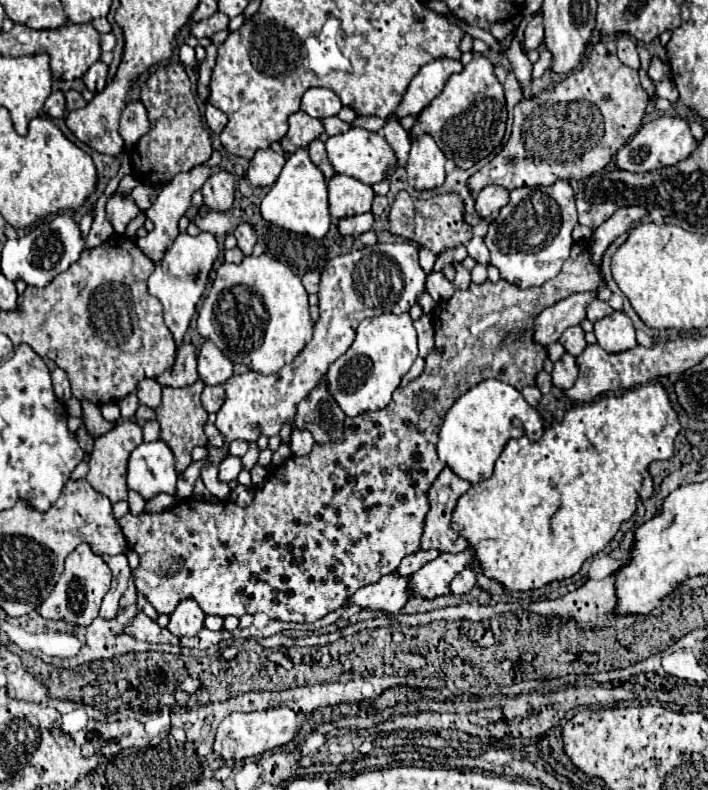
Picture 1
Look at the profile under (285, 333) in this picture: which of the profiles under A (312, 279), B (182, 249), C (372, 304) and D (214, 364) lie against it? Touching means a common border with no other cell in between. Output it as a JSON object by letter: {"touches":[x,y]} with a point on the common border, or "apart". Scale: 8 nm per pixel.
{"A":{"touches":[303,285]},"B":{"touches":[198,304]},"C":{"touches":[288,362]},"D":{"touches":[220,350]}}

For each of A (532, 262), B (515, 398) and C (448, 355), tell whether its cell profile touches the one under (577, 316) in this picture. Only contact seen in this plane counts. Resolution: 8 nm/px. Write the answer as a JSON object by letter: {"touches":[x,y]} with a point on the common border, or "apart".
{"A":"apart","B":"apart","C":{"touches":[551,306]}}

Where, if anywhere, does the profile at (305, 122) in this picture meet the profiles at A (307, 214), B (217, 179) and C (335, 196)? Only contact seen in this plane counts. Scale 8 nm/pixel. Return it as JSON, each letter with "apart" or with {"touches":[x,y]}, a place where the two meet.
{"A":{"touches":[297,149]},"B":"apart","C":"apart"}

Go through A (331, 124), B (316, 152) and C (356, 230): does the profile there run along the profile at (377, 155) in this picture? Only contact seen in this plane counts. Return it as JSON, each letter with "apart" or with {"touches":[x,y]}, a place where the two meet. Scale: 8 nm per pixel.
{"A":{"touches":[340,132]},"B":{"touches":[328,158]},"C":"apart"}

